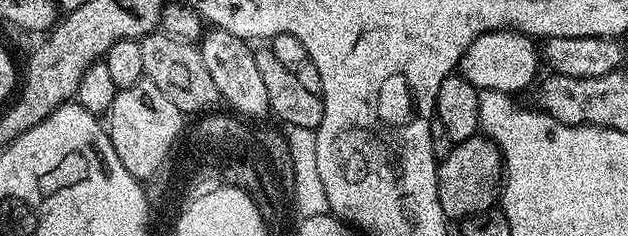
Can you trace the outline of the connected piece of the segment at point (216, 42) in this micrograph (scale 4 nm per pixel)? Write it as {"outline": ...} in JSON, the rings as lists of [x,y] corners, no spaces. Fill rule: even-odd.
{"outline":[[[206,28],[199,38],[199,48],[203,55],[203,64],[207,66],[207,72],[215,87],[219,91],[222,102],[230,105],[234,114],[245,119],[253,117],[270,116],[267,90],[263,84],[259,67],[255,67],[255,49],[246,38],[239,35],[231,35],[231,31]]]}

